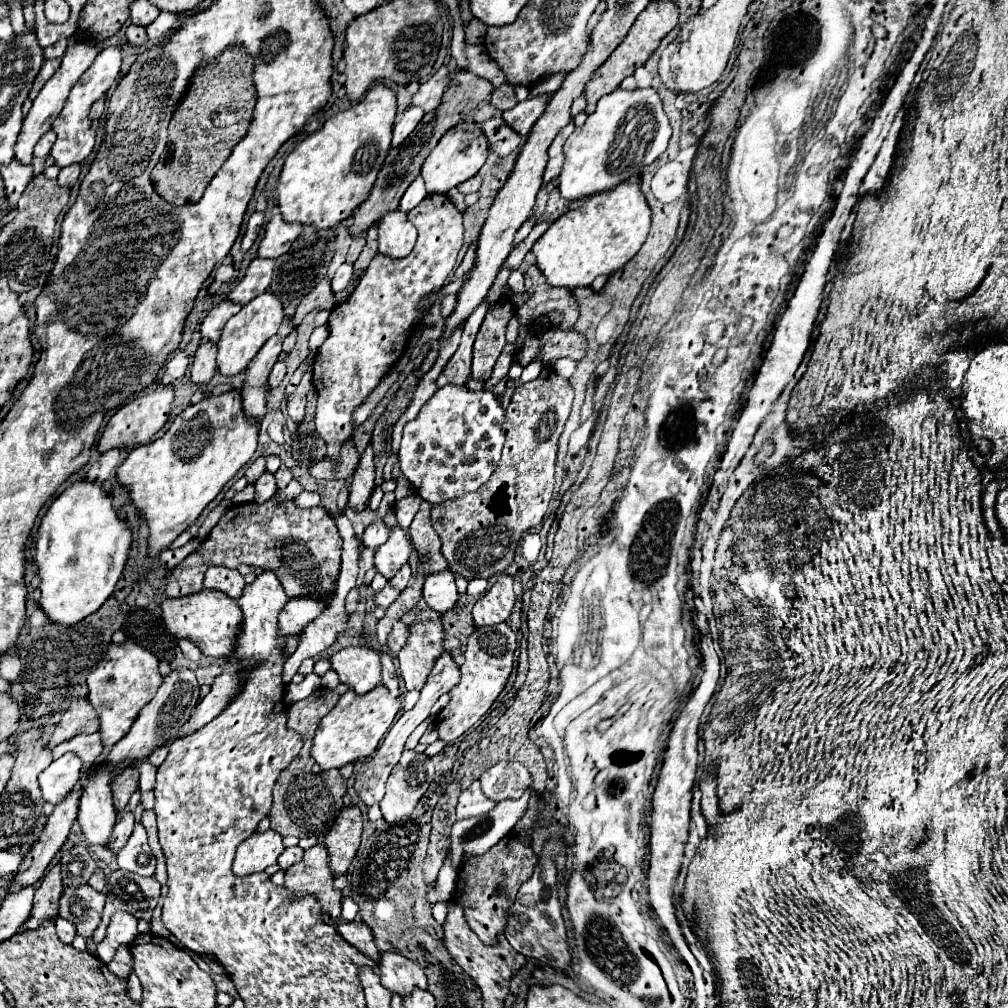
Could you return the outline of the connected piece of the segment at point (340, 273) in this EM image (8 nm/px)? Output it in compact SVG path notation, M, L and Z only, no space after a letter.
M344 262L344 264L336 270L336 274L334 274L334 278L332 278L332 292L338 294L338 292L346 290L350 278L352 278L352 266Z

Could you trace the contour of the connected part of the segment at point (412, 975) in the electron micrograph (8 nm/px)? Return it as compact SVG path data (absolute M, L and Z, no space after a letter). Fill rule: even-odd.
M382 952L378 968L380 968L380 982L390 992L408 996L416 986L422 990L426 988L424 970L398 952Z

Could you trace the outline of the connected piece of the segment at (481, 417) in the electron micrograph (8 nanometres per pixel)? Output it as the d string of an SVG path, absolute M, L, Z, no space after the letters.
M444 386L422 406L418 418L404 426L398 452L400 472L430 504L476 492L498 466L504 444L502 424L504 408L490 390Z

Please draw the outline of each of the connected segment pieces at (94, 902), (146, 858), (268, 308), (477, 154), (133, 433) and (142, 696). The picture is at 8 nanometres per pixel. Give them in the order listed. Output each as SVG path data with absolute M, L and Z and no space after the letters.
M88 884L64 886L58 904L58 916L76 924L78 934L90 938L100 922L104 902L106 902L106 894L94 890Z
M140 822L134 824L130 838L122 846L122 850L116 854L116 858L118 858L118 868L122 868L122 870L130 870L130 872L136 872L140 876L152 876L154 874L156 858L150 852L146 830Z
M270 290L258 294L248 304L244 304L242 310L226 322L222 336L218 340L218 370L224 376L234 376L242 372L250 364L250 360L256 356L256 352L262 348L264 340L268 340L270 336L278 332L282 318L284 318L284 308L280 300L276 298L276 294L272 294Z
M462 122L454 126L440 138L436 148L428 154L428 158L422 164L422 178L426 182L428 194L446 194L450 188L472 178L484 166L486 156L488 156L488 140L476 124Z
M158 386L154 392L148 392L144 396L138 396L130 400L128 404L120 406L116 414L108 420L100 440L98 440L98 452L106 452L110 448L120 446L134 446L134 444L146 444L152 440L152 436L166 424L170 410L174 402L174 386Z
M134 642L110 644L106 658L98 664L94 672L88 674L88 700L94 710L100 712L98 732L102 736L104 746L114 746L130 730L140 708L156 694L160 680L162 676L158 672L158 658L154 654Z

